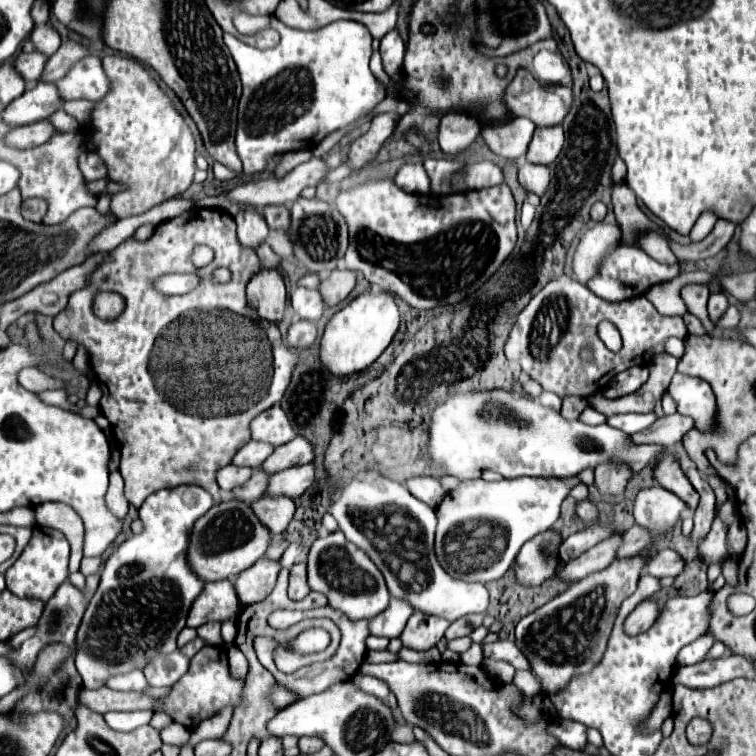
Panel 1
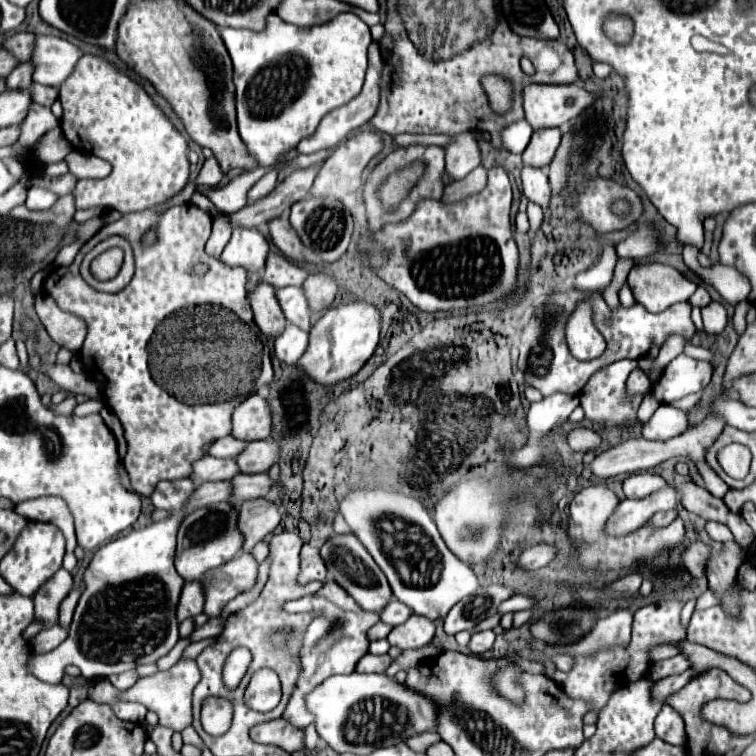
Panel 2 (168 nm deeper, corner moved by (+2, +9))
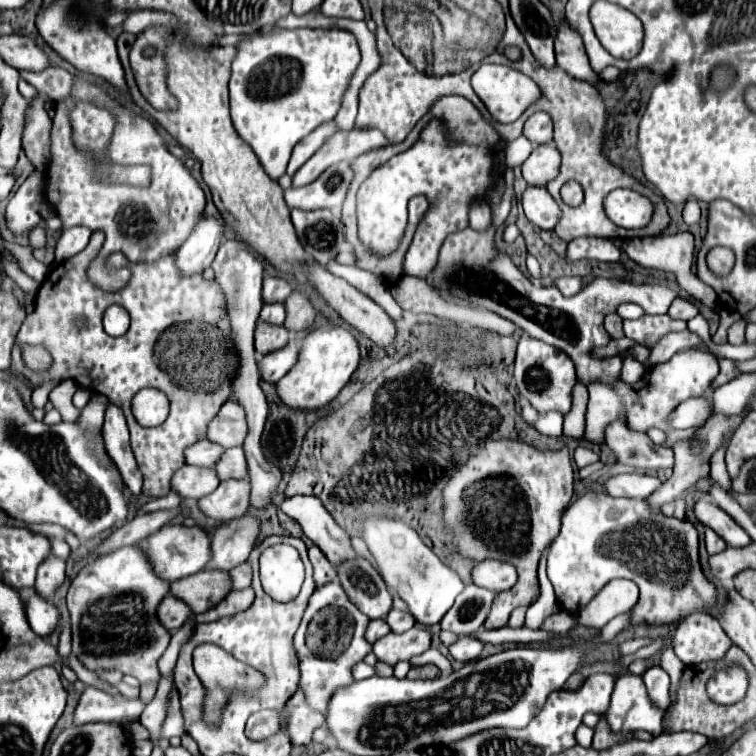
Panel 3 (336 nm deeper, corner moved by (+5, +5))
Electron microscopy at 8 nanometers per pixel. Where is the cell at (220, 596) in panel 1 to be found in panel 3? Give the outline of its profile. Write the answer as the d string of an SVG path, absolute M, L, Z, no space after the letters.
M167 595L157 609L157 619L165 629L179 629L189 615L191 609L183 601L175 599L173 595Z

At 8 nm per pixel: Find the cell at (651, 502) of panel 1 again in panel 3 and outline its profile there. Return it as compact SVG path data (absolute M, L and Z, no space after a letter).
M627 473L627 475L615 475L605 481L605 491L611 497L637 497L647 499L651 493L655 493L661 487L661 481L653 475L643 473Z

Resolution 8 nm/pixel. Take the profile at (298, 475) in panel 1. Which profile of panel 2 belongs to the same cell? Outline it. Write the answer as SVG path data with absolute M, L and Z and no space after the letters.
M256 473L256 475L236 475L234 477L234 499L236 501L246 501L246 499L256 499L256 497L266 497L272 487L274 479L268 473Z

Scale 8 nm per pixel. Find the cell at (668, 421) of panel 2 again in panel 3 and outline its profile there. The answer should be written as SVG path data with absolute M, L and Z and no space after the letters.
M711 397L687 399L671 413L671 425L675 429L701 427L707 421L707 417L711 417L711 415L713 415L713 399Z

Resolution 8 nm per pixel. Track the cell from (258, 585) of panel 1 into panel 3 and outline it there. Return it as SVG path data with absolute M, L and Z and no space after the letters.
M203 569L169 585L169 593L185 601L195 615L215 607L229 593L229 575L225 571Z

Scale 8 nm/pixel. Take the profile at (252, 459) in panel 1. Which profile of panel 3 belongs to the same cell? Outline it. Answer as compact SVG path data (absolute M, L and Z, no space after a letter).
M203 439L185 449L185 463L197 465L197 467L215 467L221 453L223 453L223 447Z

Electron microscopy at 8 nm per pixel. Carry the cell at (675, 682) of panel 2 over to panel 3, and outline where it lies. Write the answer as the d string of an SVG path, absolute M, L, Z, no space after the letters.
M629 673L617 677L611 705L603 715L613 733L631 733L635 729L643 729L657 737L663 733L663 713L665 711L653 707L643 679Z

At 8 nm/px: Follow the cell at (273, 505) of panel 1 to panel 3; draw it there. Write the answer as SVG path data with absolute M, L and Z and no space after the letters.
M247 515L227 521L217 527L211 537L211 561L207 569L231 571L239 563L247 561L259 535L259 519Z

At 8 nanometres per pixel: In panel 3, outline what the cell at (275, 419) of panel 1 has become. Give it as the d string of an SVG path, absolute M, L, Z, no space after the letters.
M225 401L219 413L207 425L207 439L221 447L235 447L243 443L245 435L247 419L243 415L243 409L233 401Z

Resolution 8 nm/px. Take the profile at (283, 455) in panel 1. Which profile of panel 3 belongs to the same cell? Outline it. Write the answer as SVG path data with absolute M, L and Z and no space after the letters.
M243 447L225 449L223 455L219 457L217 465L215 465L215 471L217 471L217 477L221 481L225 481L225 479L243 479L247 475L247 461L245 461Z

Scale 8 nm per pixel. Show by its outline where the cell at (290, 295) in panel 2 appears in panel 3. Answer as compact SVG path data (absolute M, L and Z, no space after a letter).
M271 303L271 305L263 305L259 321L263 323L271 323L271 325L281 325L285 321L285 307L281 303Z

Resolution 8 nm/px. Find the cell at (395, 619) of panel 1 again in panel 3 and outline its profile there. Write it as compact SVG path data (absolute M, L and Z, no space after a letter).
M391 609L387 615L387 623L393 633L405 633L415 625L415 619L409 613L403 613L399 609Z

